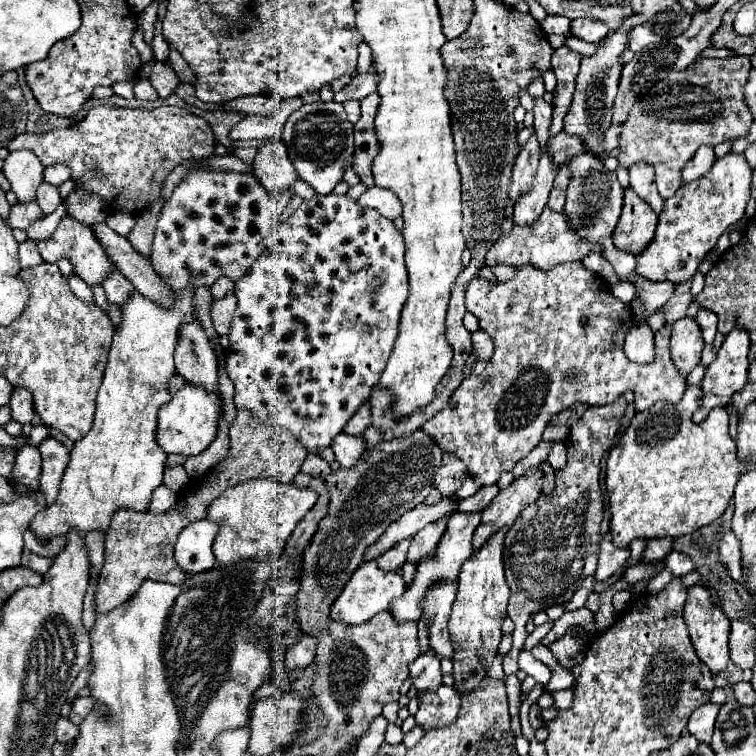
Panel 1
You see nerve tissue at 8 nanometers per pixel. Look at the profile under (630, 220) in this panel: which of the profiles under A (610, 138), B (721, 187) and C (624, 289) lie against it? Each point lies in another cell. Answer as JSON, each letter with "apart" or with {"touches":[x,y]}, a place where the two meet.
{"A":"apart","B":{"touches":[652,238]},"C":"apart"}

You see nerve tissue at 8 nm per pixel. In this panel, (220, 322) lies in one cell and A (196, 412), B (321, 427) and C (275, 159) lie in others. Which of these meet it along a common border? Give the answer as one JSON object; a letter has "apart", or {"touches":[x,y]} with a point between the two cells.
{"A":"apart","B":{"touches":[234,311]},"C":"apart"}

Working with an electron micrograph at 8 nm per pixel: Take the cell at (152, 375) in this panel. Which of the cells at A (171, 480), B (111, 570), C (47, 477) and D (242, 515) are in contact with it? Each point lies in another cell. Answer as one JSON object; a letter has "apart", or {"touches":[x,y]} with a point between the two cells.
{"A":{"touches":[163,475]},"B":{"touches":[124,508]},"C":{"touches":[60,480]},"D":"apart"}

